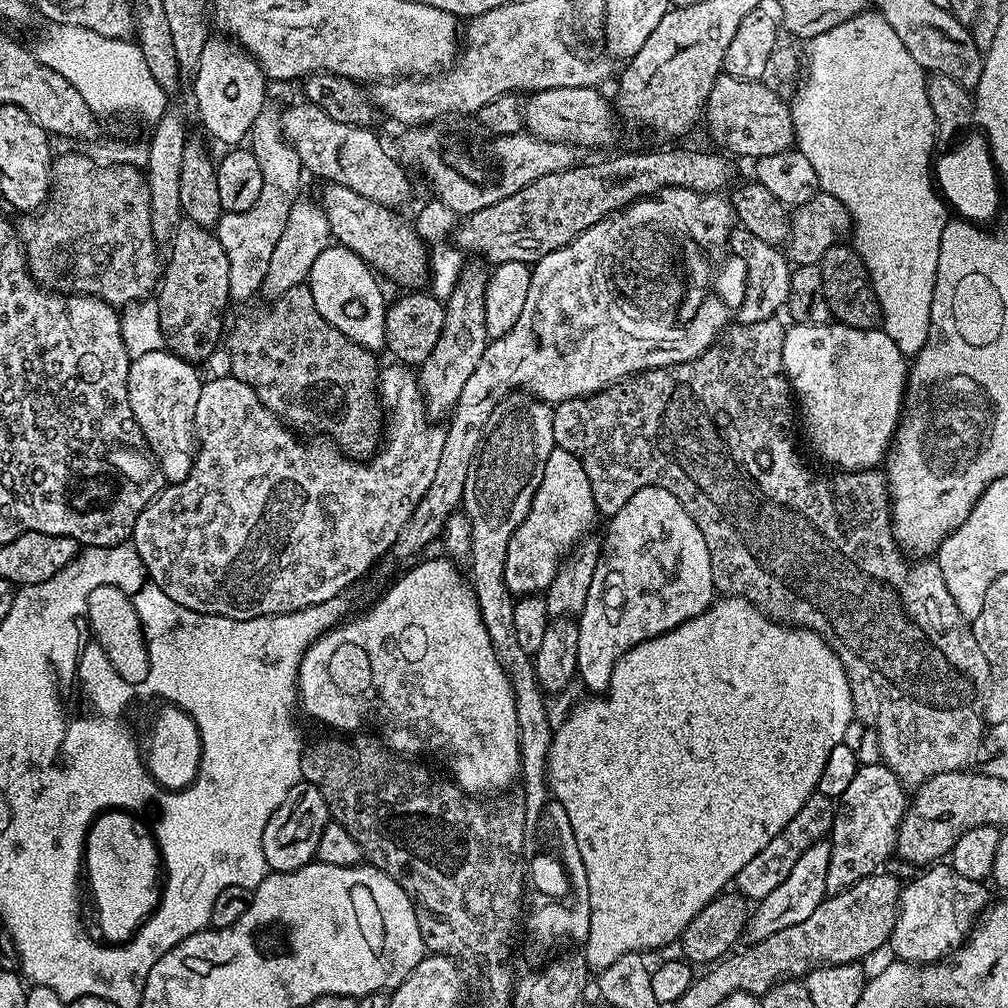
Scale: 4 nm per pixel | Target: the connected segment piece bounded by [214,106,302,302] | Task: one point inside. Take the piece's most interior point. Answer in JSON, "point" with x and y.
{"point":[249,237]}

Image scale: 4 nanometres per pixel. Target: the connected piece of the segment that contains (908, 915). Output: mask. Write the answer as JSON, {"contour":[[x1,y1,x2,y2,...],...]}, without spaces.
{"contour":[[940,862,935,866,928,866,917,880,903,885,900,894,900,909,898,918,894,922,890,949,897,961,906,964,935,964,937,960,943,960,950,952,956,951,967,939,969,933,975,927,976,921,989,907,992,897,983,881,972,880,958,874,947,863]]}

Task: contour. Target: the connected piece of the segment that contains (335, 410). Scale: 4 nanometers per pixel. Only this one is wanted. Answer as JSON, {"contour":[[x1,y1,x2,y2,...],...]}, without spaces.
{"contour":[[307,283,294,286,294,290,286,290,277,300,271,301,267,306,269,308,265,312,258,313,257,316,238,317,236,325,233,328,231,325,227,329,226,348,228,344,228,364,232,367,229,368,231,375,237,376,242,382,246,382,254,390,254,394,258,394,262,406,266,406,266,410,273,412,293,432,297,434,320,432,316,434,331,440,337,448,342,449,344,453,353,458,371,457,382,444,382,405,377,398,381,365,376,364,375,358,372,357,375,356,373,349,358,346,358,342,346,338,346,334,342,334,342,330,330,326,330,322,326,322,326,318,322,318,322,314,318,314,318,306,314,306,314,294,308,289]]}

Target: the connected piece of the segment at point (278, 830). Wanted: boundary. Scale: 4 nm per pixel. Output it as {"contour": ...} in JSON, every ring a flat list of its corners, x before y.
{"contour":[[307,782,295,784,286,794,286,802,270,814,270,822,266,822,266,830,262,830,262,854,266,858,272,872,293,872,316,860,318,838,322,838,322,830,330,822,326,798,318,790,318,786]]}

